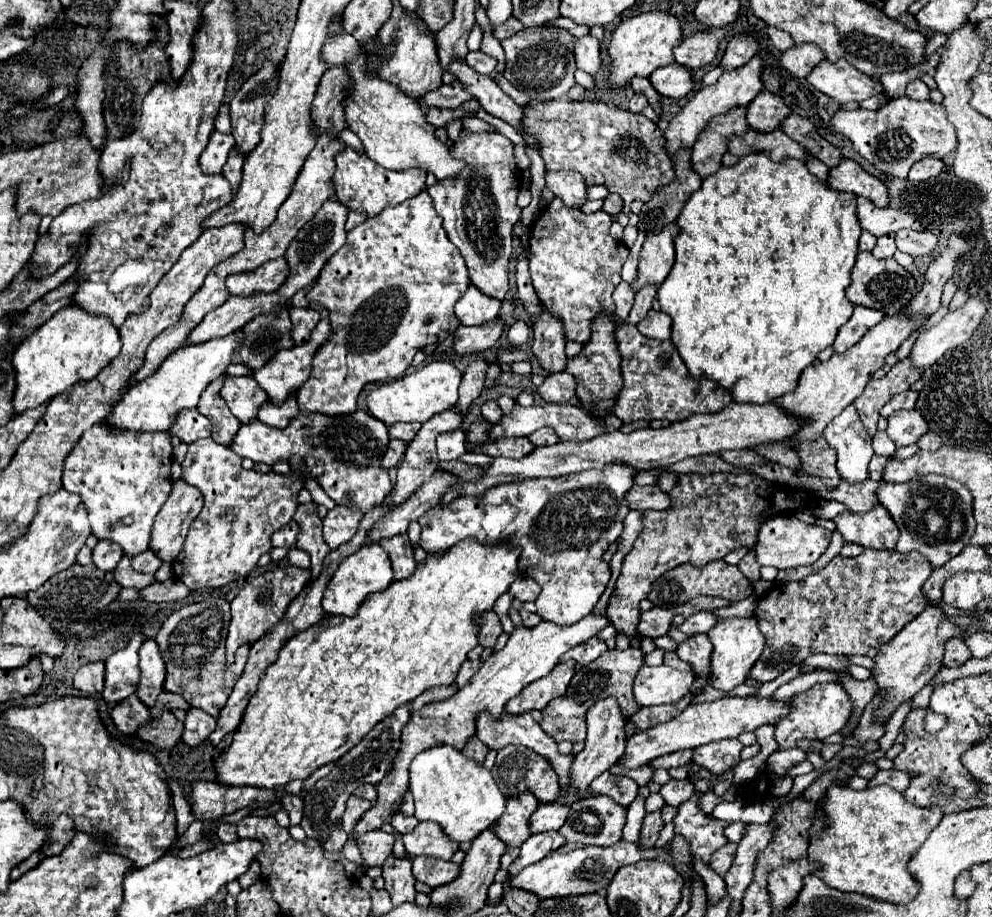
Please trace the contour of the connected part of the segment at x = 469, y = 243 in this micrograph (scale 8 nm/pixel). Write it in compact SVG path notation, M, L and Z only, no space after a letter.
M461 130L459 138L449 148L451 158L463 160L465 168L455 176L455 180L439 180L437 184L429 186L427 192L433 198L437 214L443 218L443 228L449 236L449 240L459 248L471 282L487 296L495 296L497 300L503 300L509 288L507 278L507 266L513 250L513 226L521 216L521 208L517 206L517 194L519 194L519 168L513 158L513 142L507 140L503 134L473 134L467 130Z

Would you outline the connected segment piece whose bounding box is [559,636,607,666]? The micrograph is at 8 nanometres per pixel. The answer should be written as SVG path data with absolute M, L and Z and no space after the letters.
M593 636L593 638L585 640L583 644L571 648L559 662L565 662L565 660L571 658L571 660L575 660L579 666L587 666L587 664L591 664L591 660L599 658L605 650L607 650L607 644L605 644L601 638Z

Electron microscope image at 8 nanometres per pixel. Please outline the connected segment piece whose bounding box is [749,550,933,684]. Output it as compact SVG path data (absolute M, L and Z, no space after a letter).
M863 550L857 558L833 558L821 570L809 574L799 582L777 584L771 592L767 592L755 610L755 618L759 622L759 630L765 636L765 650L757 664L751 670L751 678L759 684L775 680L779 674L803 662L809 654L863 654L873 658L883 644L887 644L905 624L909 624L923 608L929 604L923 596L923 584L931 574L931 564L919 552L873 552Z

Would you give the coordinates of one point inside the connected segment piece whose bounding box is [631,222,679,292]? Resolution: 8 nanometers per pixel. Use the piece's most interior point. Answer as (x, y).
(657, 257)

